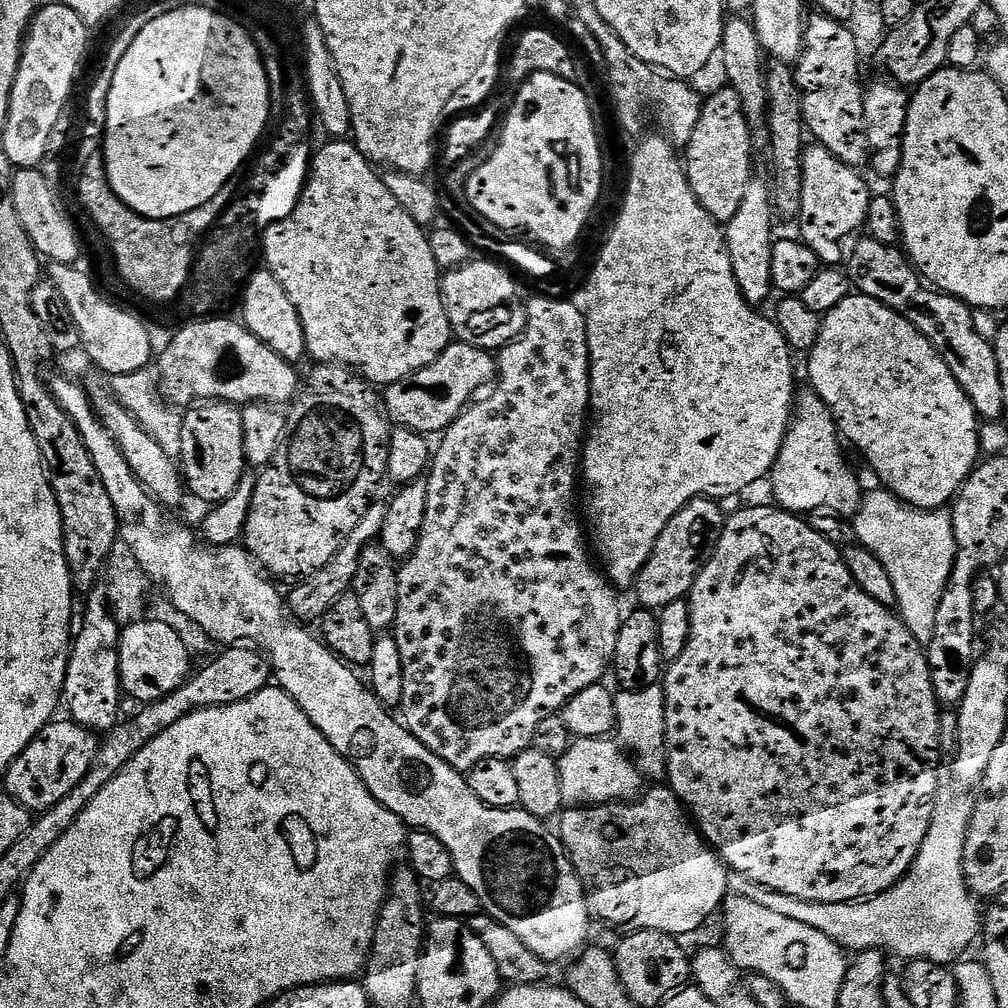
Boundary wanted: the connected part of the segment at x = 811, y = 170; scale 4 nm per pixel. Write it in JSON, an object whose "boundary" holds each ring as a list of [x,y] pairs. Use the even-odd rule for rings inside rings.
{"boundary":[[[809,143],[803,149],[800,168],[802,194],[798,217],[799,239],[810,250],[814,250],[814,254],[825,265],[843,265],[846,260],[846,248],[840,243],[844,239],[847,241],[855,237],[867,225],[868,206],[873,193],[868,192],[868,184],[859,176],[861,173],[857,169],[842,162],[833,152],[818,143]]]}

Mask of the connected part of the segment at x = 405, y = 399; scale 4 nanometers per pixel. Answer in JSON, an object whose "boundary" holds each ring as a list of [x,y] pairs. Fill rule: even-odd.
{"boundary":[[[453,342],[425,368],[419,368],[406,378],[387,385],[385,392],[388,393],[383,393],[382,404],[387,419],[393,425],[421,434],[440,434],[460,417],[473,397],[481,391],[479,388],[483,384],[491,385],[497,375],[498,360],[489,349]]]}

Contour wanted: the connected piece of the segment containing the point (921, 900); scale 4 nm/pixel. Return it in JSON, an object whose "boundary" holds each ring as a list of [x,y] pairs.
{"boundary":[[[965,804],[965,806],[954,806],[951,809],[946,806],[933,807],[931,816],[929,817],[929,823],[927,833],[924,835],[922,846],[919,848],[919,854],[916,855],[912,861],[911,867],[908,868],[899,880],[896,881],[891,887],[884,892],[877,892],[873,896],[862,898],[858,901],[848,901],[846,903],[811,903],[809,900],[794,898],[792,895],[784,895],[778,891],[772,891],[769,888],[762,886],[760,883],[754,883],[752,880],[746,878],[741,872],[729,871],[728,874],[728,888],[731,893],[735,895],[746,897],[747,900],[753,901],[756,905],[764,906],[768,910],[773,910],[776,914],[783,914],[788,918],[793,918],[794,921],[802,922],[803,925],[808,925],[812,929],[818,930],[819,933],[826,934],[835,944],[839,945],[842,950],[859,954],[863,951],[875,951],[883,950],[891,954],[894,953],[902,958],[906,958],[905,961],[913,960],[928,960],[935,964],[943,964],[945,966],[951,965],[957,961],[957,958],[975,939],[979,939],[982,930],[982,909],[980,910],[977,903],[979,901],[975,898],[975,895],[969,889],[966,882],[963,870],[964,862],[964,844],[965,834],[968,830],[968,824],[972,818],[972,807],[971,805]]]}

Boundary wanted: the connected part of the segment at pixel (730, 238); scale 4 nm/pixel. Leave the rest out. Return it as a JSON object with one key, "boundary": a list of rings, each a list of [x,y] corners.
{"boundary":[[[759,174],[753,175],[746,186],[746,194],[742,194],[742,206],[734,218],[727,221],[723,229],[724,241],[730,254],[730,266],[734,270],[734,278],[738,282],[740,292],[746,302],[753,306],[764,306],[768,295],[773,295],[772,287],[772,218],[774,219],[773,193],[769,181],[763,180]]]}

